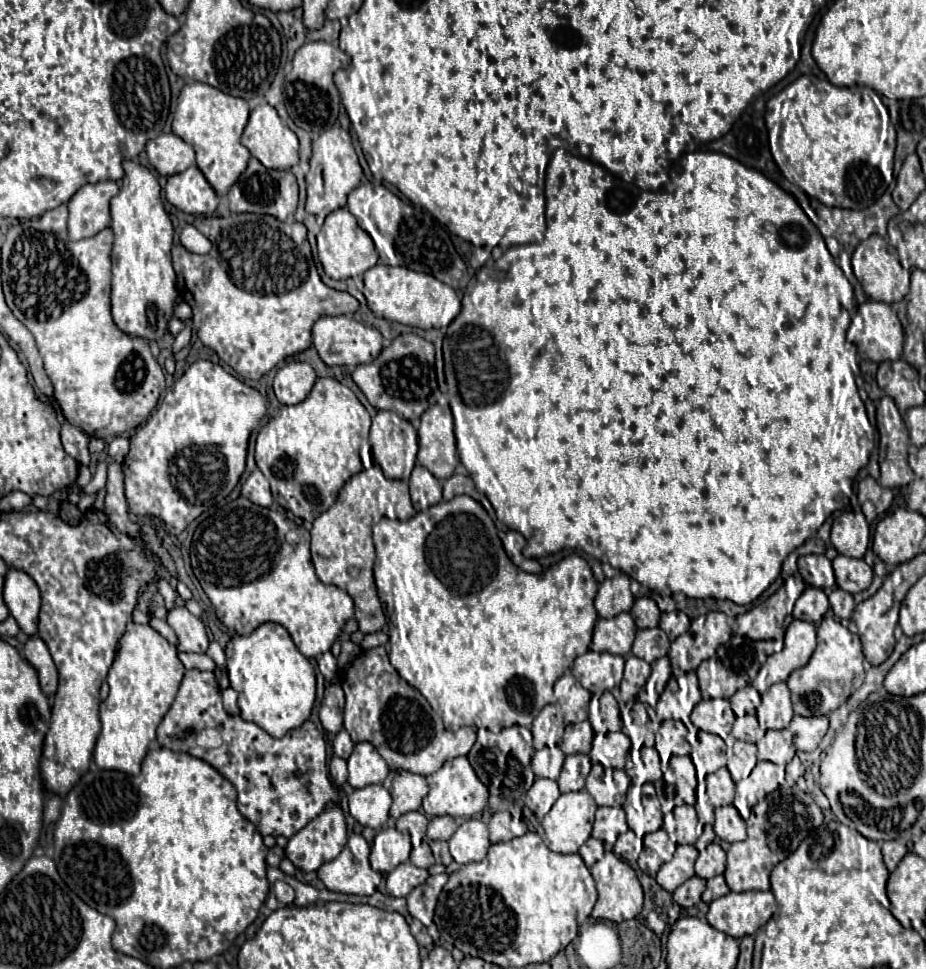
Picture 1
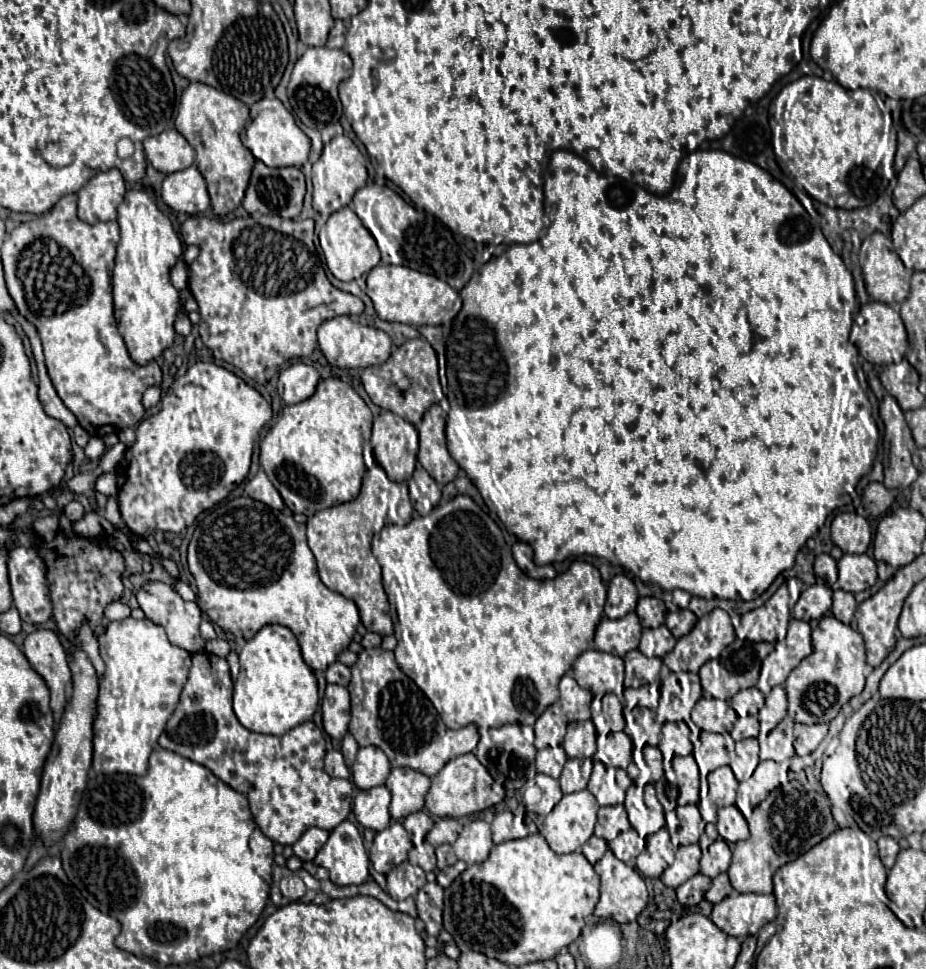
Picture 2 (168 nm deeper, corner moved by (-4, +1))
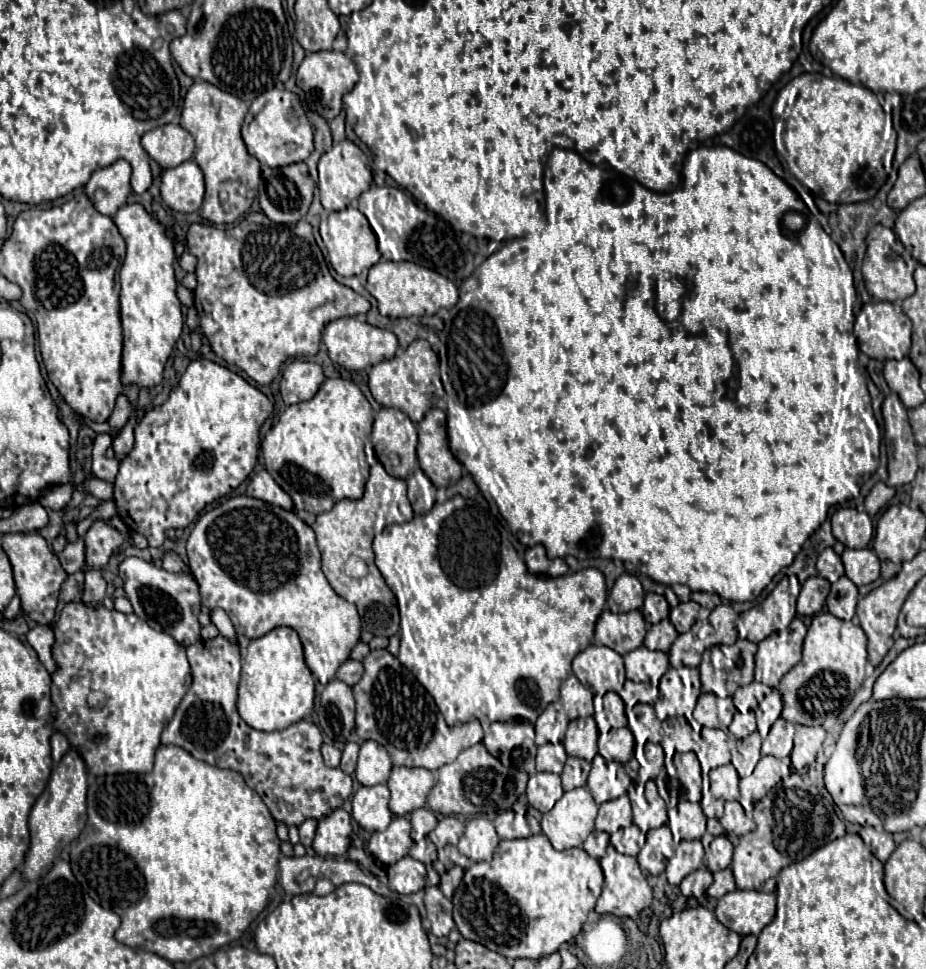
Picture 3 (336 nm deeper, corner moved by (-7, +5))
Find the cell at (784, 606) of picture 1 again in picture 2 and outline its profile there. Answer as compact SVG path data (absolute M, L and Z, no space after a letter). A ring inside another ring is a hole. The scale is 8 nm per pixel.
M789 578L777 592L761 606L741 616L741 628L751 642L779 642L785 638L791 609L803 590L803 582L799 578Z

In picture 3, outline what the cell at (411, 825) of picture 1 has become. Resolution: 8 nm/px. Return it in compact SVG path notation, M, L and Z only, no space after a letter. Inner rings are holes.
M418 808L410 814L412 824L412 838L428 838L428 834L434 830L438 818L430 808Z

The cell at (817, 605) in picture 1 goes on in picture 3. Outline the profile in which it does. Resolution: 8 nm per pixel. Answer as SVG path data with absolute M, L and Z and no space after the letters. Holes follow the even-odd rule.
M812 576L804 582L798 596L798 616L814 616L818 614L828 598L830 582L822 576Z

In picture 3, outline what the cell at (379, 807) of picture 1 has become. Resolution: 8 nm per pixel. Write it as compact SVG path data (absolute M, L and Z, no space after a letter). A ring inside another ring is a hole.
M386 784L376 786L360 786L352 798L352 818L368 832L386 830L392 812L388 808L390 790Z

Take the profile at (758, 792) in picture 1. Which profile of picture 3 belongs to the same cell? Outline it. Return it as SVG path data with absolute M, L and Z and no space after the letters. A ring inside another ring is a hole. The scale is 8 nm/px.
M761 755L756 770L750 776L740 780L740 798L738 798L738 802L750 814L752 806L790 774L790 756L780 759L770 755Z

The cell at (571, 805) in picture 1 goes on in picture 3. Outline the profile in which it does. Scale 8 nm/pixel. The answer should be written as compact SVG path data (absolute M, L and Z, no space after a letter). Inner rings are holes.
M574 788L542 816L542 832L556 850L582 846L586 836L594 832L598 804L588 788Z

